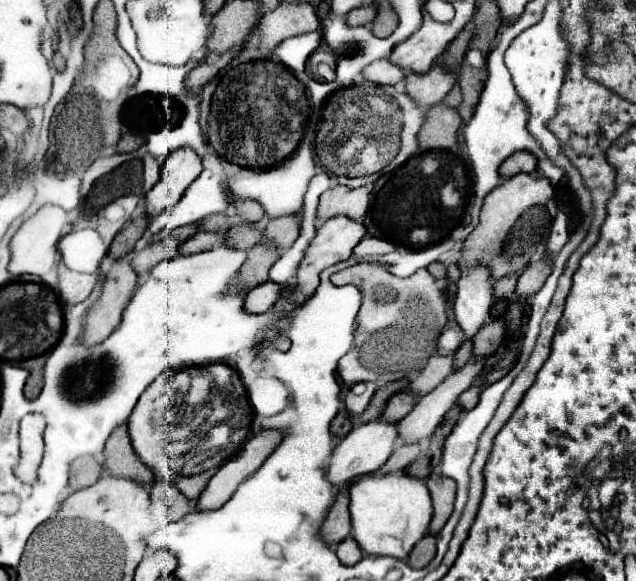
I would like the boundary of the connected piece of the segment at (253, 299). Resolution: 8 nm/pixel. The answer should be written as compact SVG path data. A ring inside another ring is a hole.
M262 283L246 293L242 307L246 313L262 313L274 305L276 297L278 297L278 285L276 283Z

